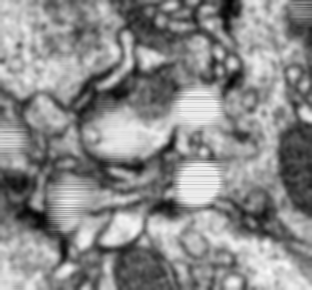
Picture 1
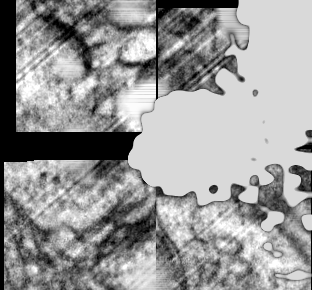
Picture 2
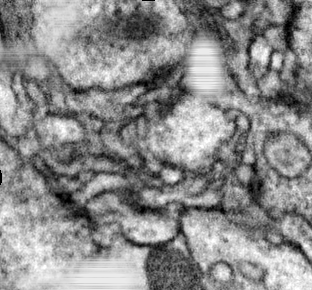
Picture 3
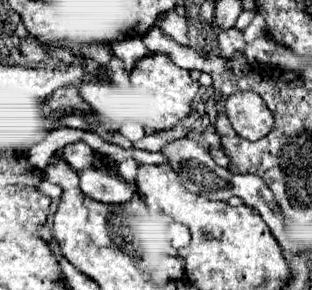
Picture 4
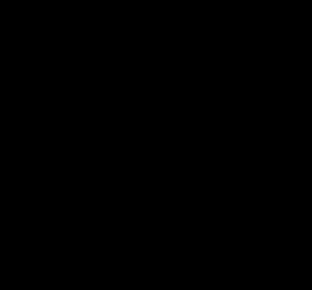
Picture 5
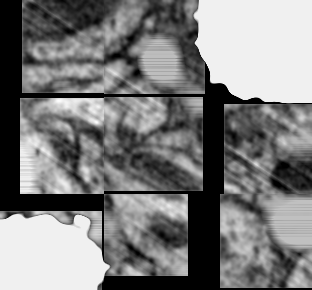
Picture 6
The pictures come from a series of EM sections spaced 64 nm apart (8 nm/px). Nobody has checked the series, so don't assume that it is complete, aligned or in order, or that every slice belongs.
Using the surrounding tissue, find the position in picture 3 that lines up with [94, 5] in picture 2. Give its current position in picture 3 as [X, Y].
[107, 184]

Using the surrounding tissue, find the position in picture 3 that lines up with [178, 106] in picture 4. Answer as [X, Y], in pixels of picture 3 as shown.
[217, 147]

